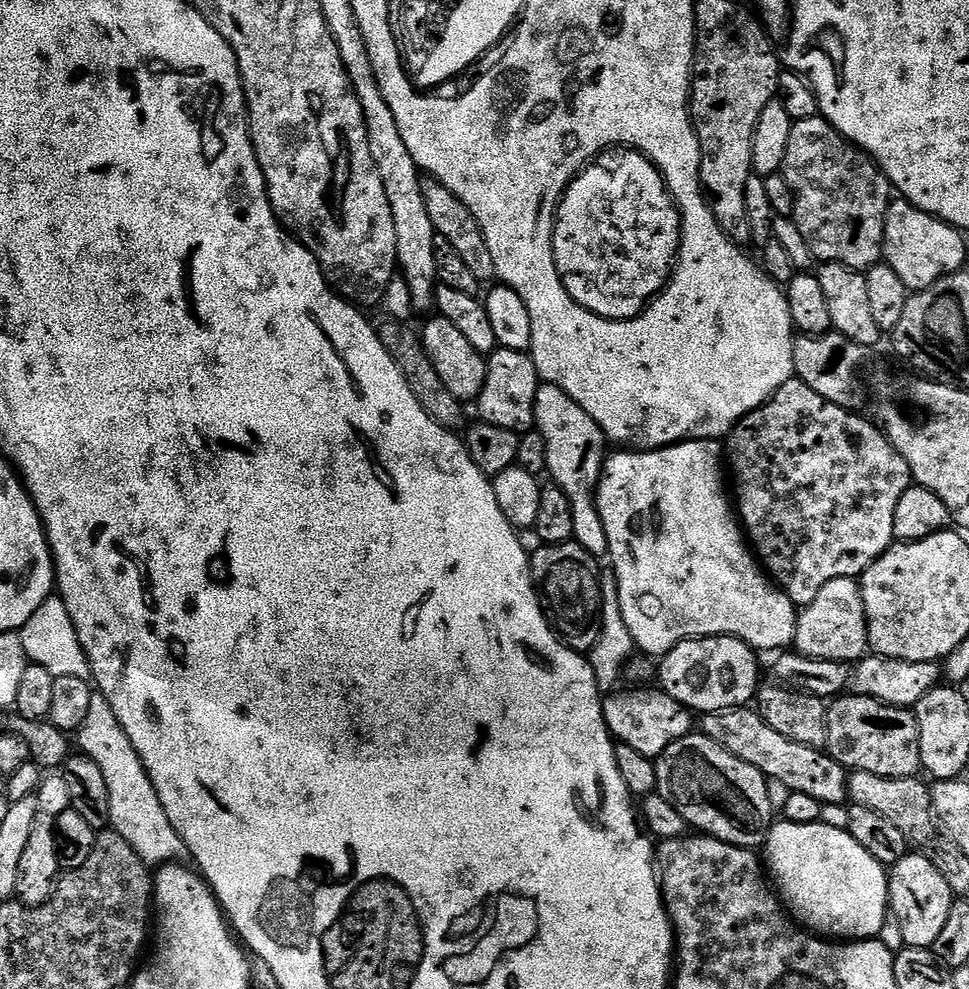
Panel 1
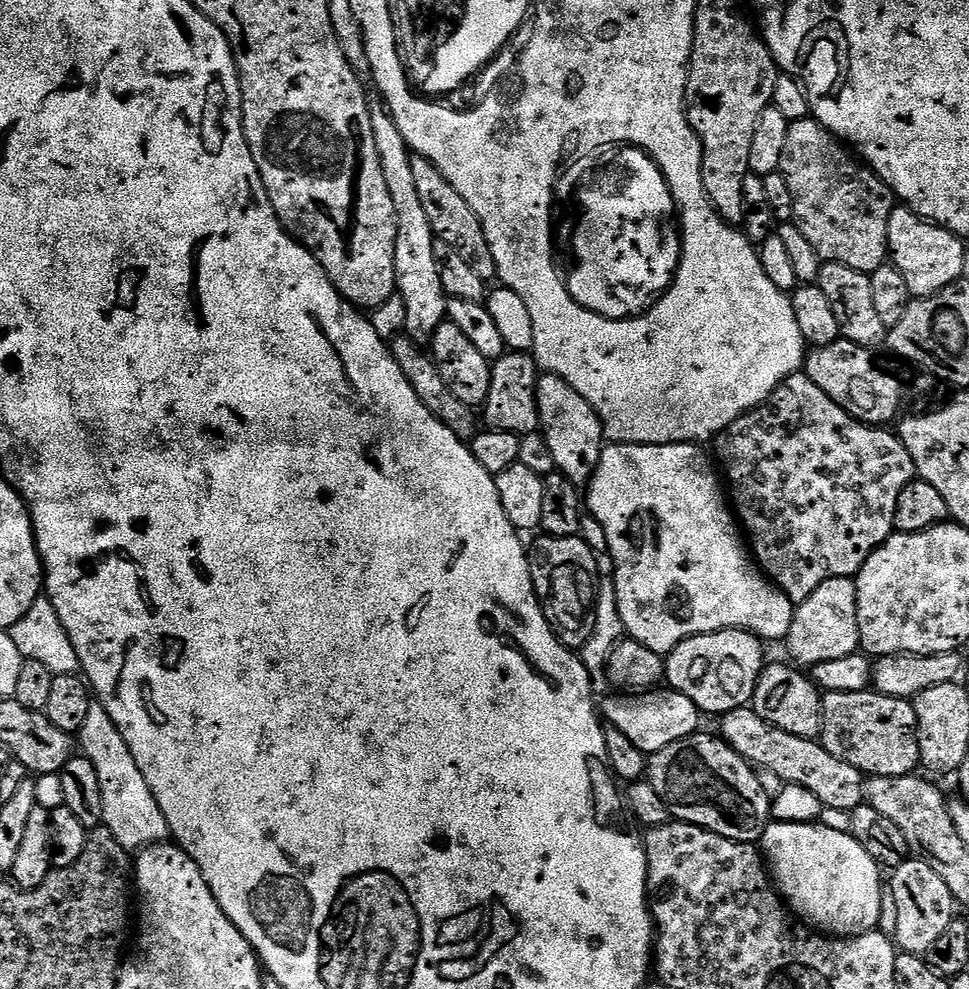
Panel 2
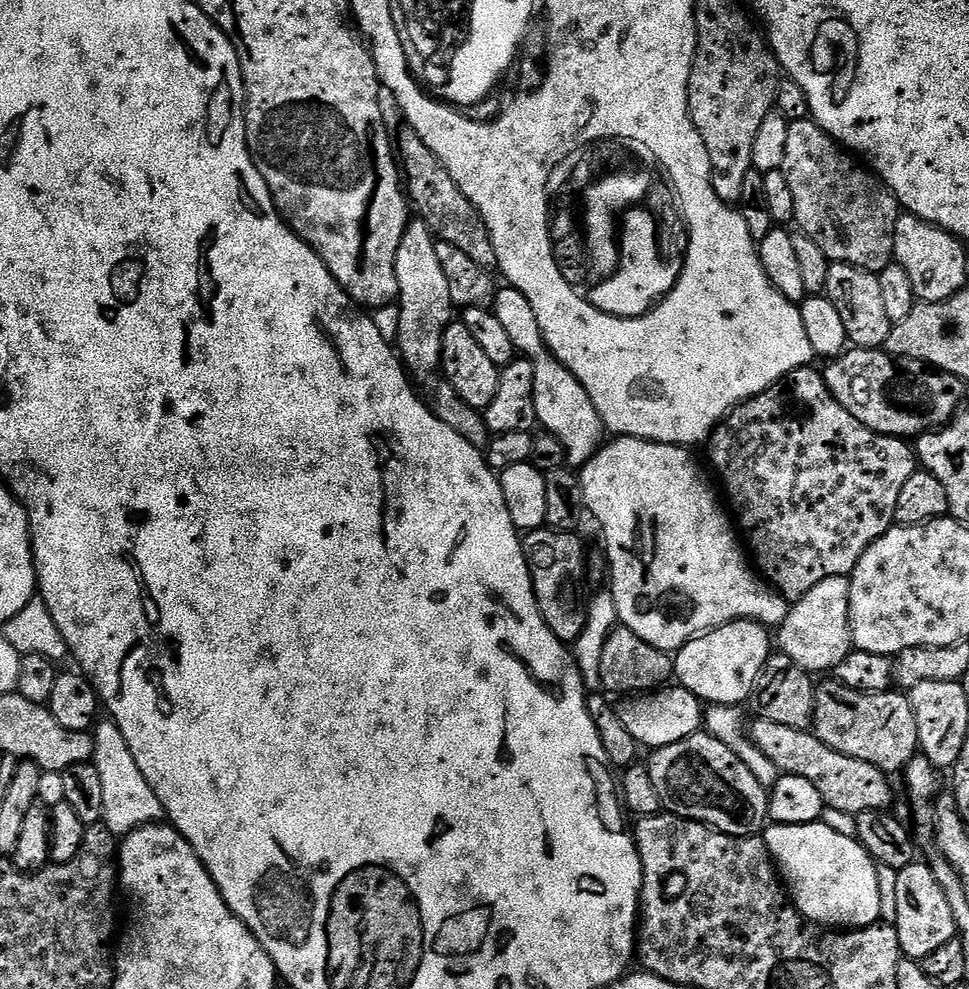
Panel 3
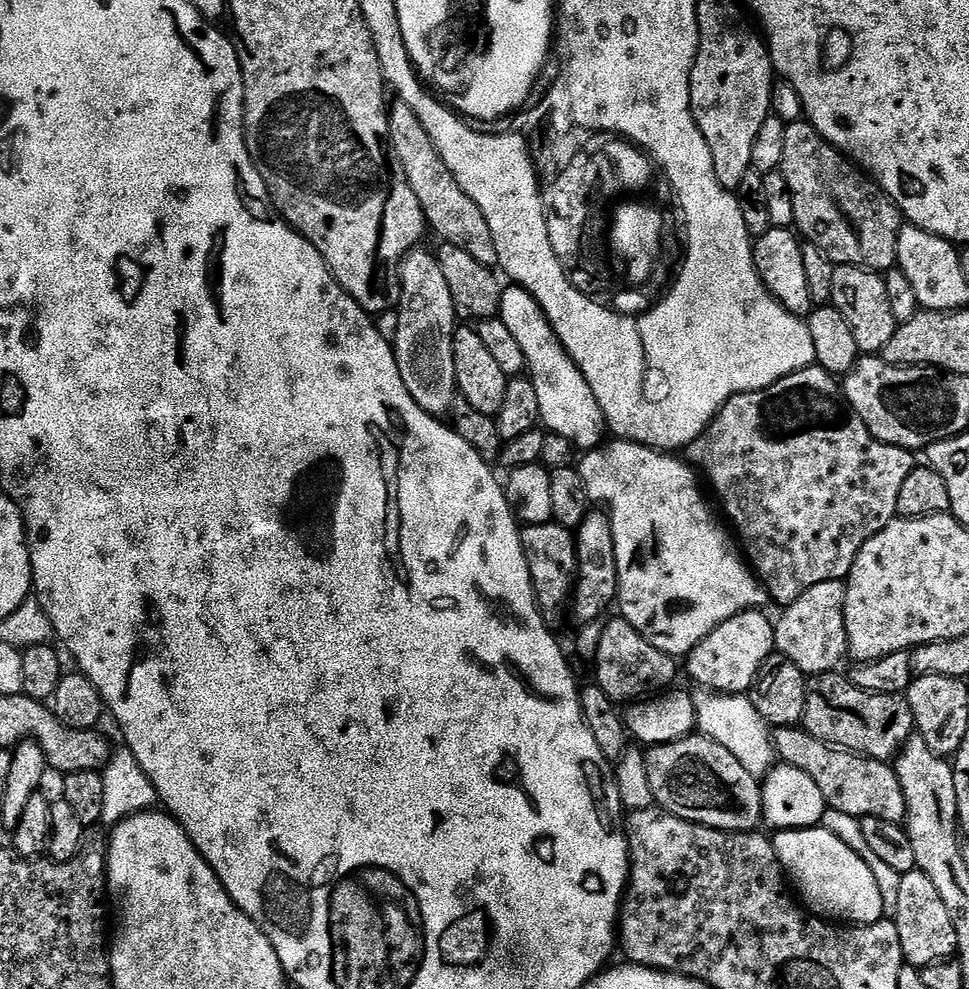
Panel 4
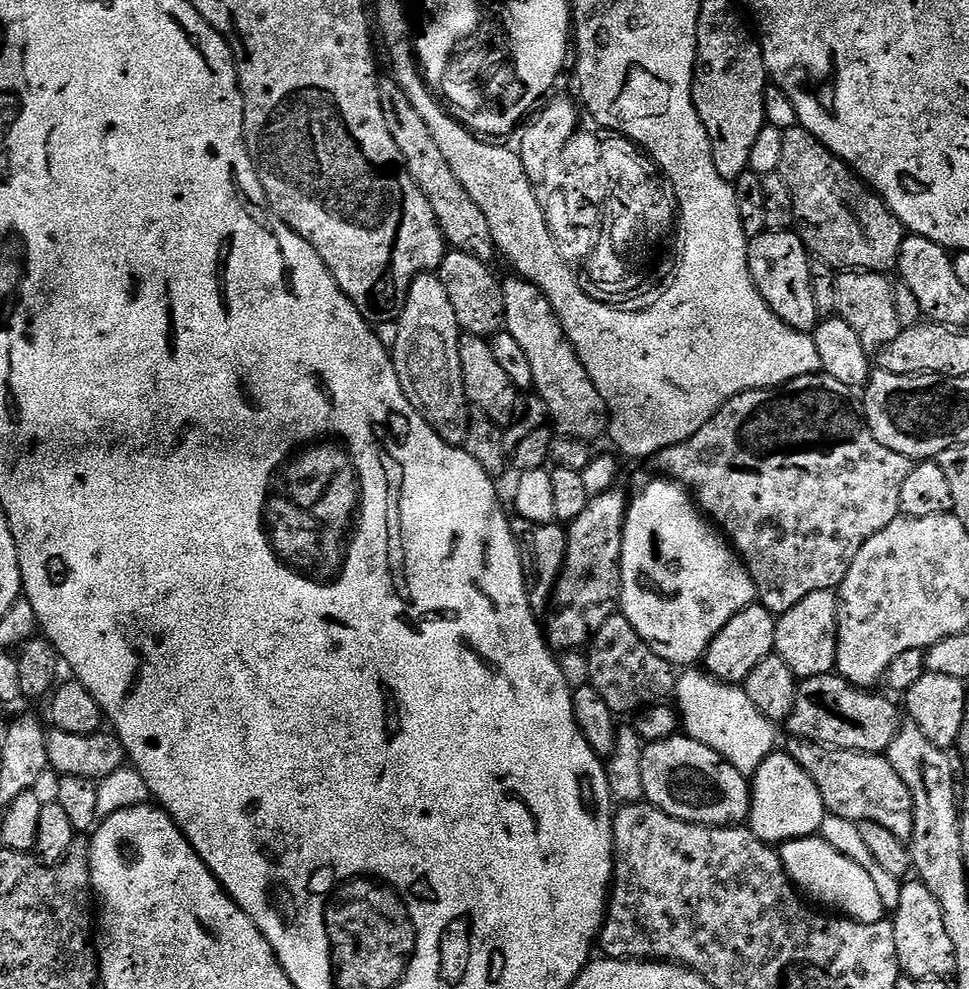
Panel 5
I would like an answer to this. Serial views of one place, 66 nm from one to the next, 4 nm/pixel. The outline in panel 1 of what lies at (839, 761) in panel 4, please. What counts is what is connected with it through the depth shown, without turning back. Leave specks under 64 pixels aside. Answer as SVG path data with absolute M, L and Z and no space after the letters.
M755 707L727 708L721 712L703 713L703 735L708 736L718 746L730 750L742 762L750 762L774 782L783 782L793 793L810 794L822 806L825 804L844 804L848 800L849 769L841 766L827 751L802 746L802 742L794 742L786 738L786 734L778 734L774 726L765 722Z

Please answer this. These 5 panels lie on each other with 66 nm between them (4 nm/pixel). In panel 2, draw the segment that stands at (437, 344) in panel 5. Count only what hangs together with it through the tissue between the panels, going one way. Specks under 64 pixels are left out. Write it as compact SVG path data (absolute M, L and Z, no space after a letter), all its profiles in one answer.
M373 99L368 105L370 110L370 124L374 126L374 144L378 146L378 158L380 165L382 166L382 174L386 177L386 188L390 190L390 198L394 201L394 210L396 211L396 221L398 222L398 238L396 239L396 245L394 246L394 266L396 267L396 291L398 295L404 300L406 306L406 322L403 331L410 339L416 341L417 344L424 346L432 339L432 335L438 330L438 326L445 323L448 314L448 302L449 297L444 293L444 287L442 286L442 274L440 273L440 260L438 259L438 252L436 256L436 248L438 249L438 241L432 234L432 227L430 226L430 218L426 218L426 209L422 207L422 197L418 194L418 186L414 183L414 169L410 167L410 162L414 155L411 148L409 148L406 138L402 138L402 130L394 122L392 113L388 111L388 105L383 99Z

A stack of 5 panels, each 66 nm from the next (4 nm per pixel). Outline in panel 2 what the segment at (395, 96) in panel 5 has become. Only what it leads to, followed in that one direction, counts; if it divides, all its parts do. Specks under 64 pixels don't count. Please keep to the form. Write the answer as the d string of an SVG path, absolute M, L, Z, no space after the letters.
M413 155L410 167L414 169L414 183L418 186L418 194L422 197L422 207L426 209L426 218L430 218L432 234L447 251L456 252L469 264L478 278L485 282L497 279L494 254L490 254L490 242L486 242L486 230L482 230L482 222L474 210L470 210L470 202L442 178L438 166L434 166L426 158Z

